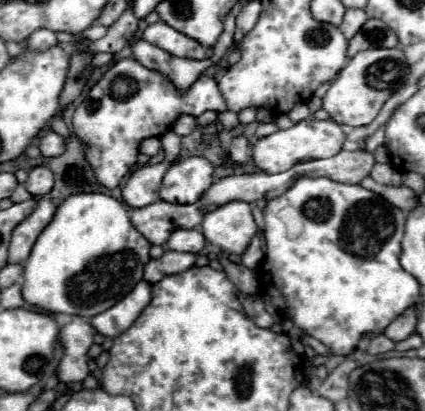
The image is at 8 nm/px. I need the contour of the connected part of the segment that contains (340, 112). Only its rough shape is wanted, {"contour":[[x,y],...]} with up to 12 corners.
{"contour":[[399,46],[359,52],[333,80],[323,108],[365,126],[401,86]]}

